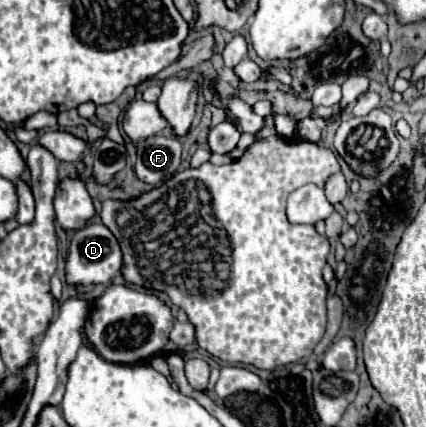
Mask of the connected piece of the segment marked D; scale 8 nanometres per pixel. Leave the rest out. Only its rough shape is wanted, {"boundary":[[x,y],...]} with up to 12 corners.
{"boundary":[[103,224],[71,236],[69,286],[107,284],[121,268],[117,238]]}

